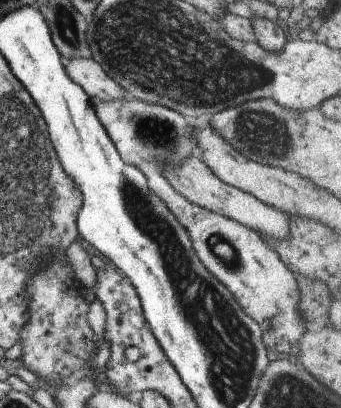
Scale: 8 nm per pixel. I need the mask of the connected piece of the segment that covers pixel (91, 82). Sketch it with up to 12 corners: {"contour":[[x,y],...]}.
{"contour":[[92,59],[63,61],[67,77],[89,98],[125,99]]}

